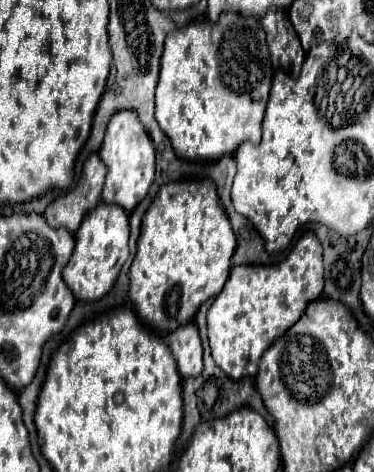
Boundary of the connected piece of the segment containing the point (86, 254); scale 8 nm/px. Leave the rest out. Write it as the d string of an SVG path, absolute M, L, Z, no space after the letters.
M99 203L83 219L75 233L75 251L63 269L63 279L77 301L99 301L115 283L123 263L129 257L129 223L121 207Z

